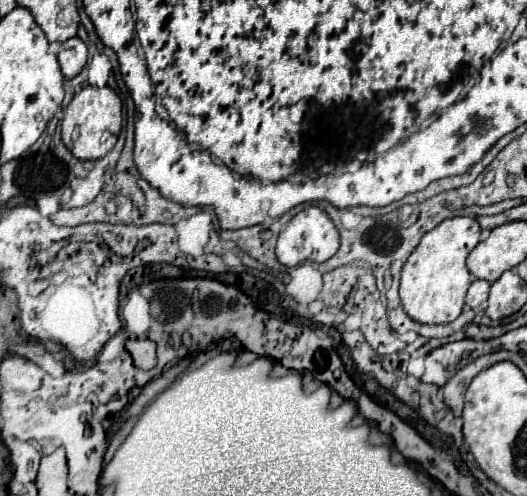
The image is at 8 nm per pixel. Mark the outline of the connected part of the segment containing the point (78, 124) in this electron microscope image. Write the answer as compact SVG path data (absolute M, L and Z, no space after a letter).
M85 85L81 91L75 93L73 101L67 105L63 115L61 131L63 131L65 147L81 161L95 161L105 157L113 149L117 135L121 131L121 121L123 121L121 109L123 109L121 99L113 89L109 87L99 89L99 87Z

